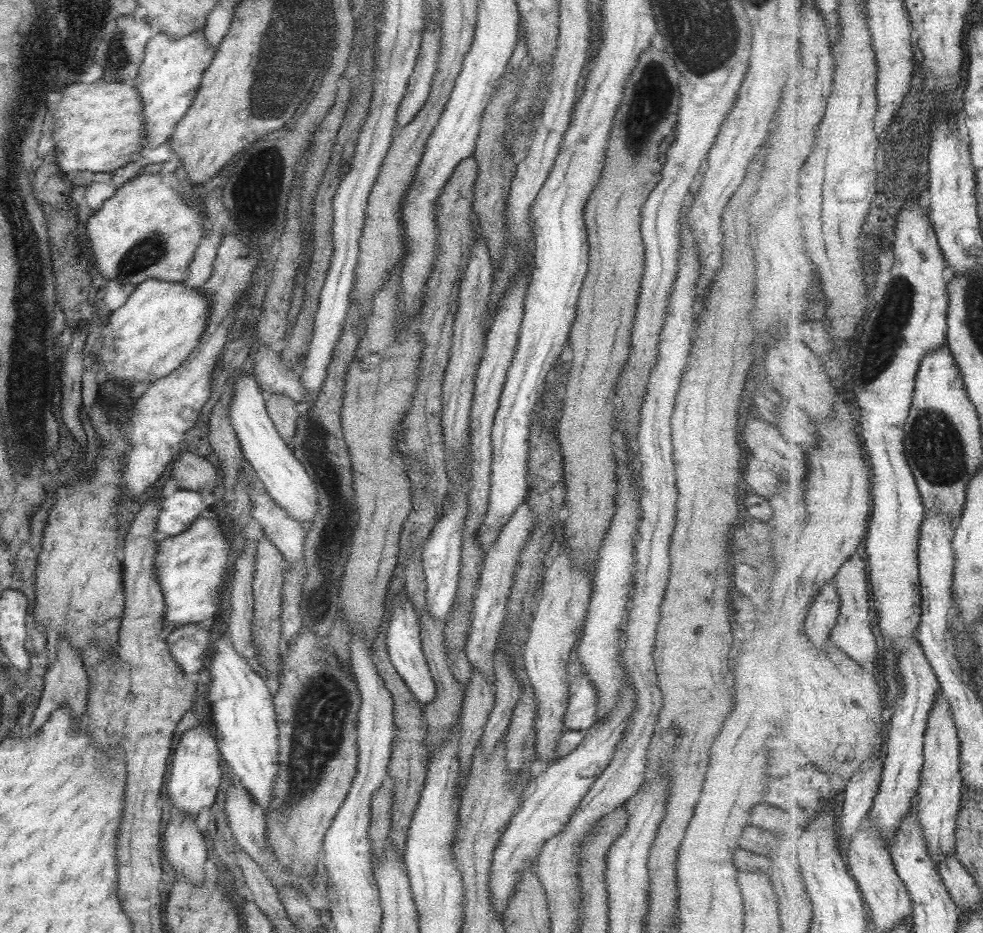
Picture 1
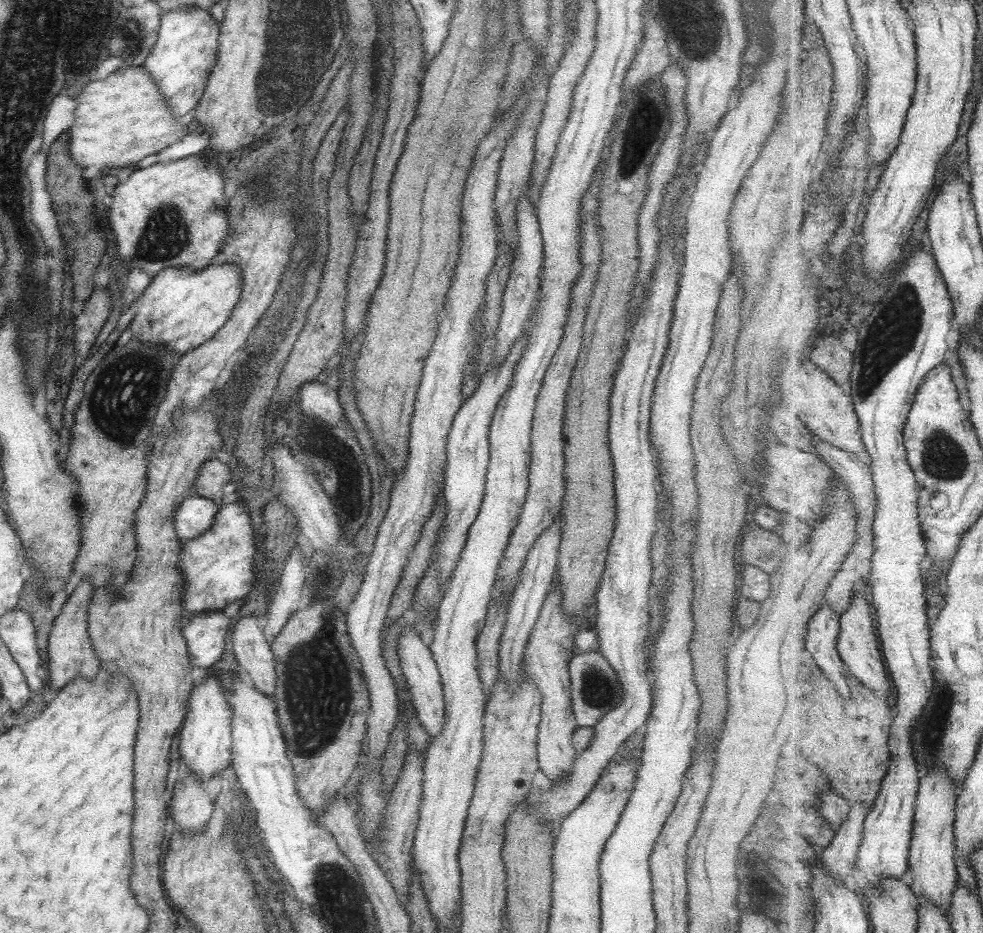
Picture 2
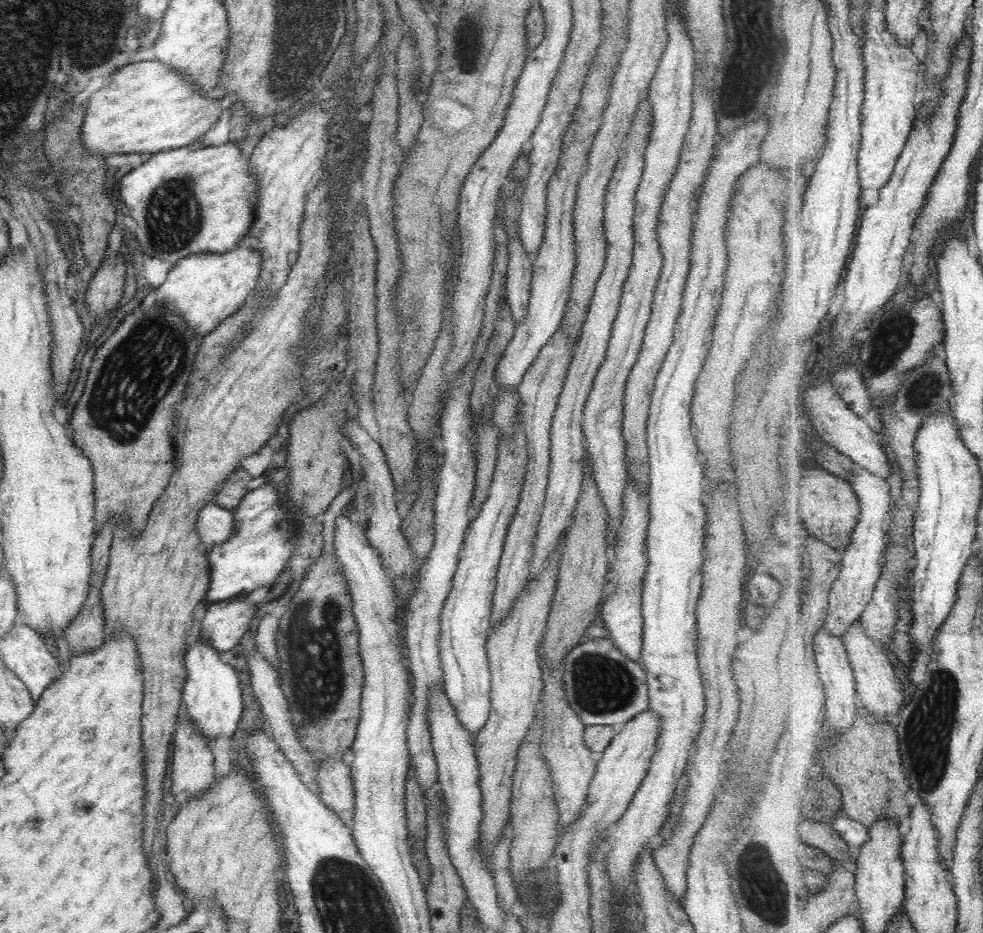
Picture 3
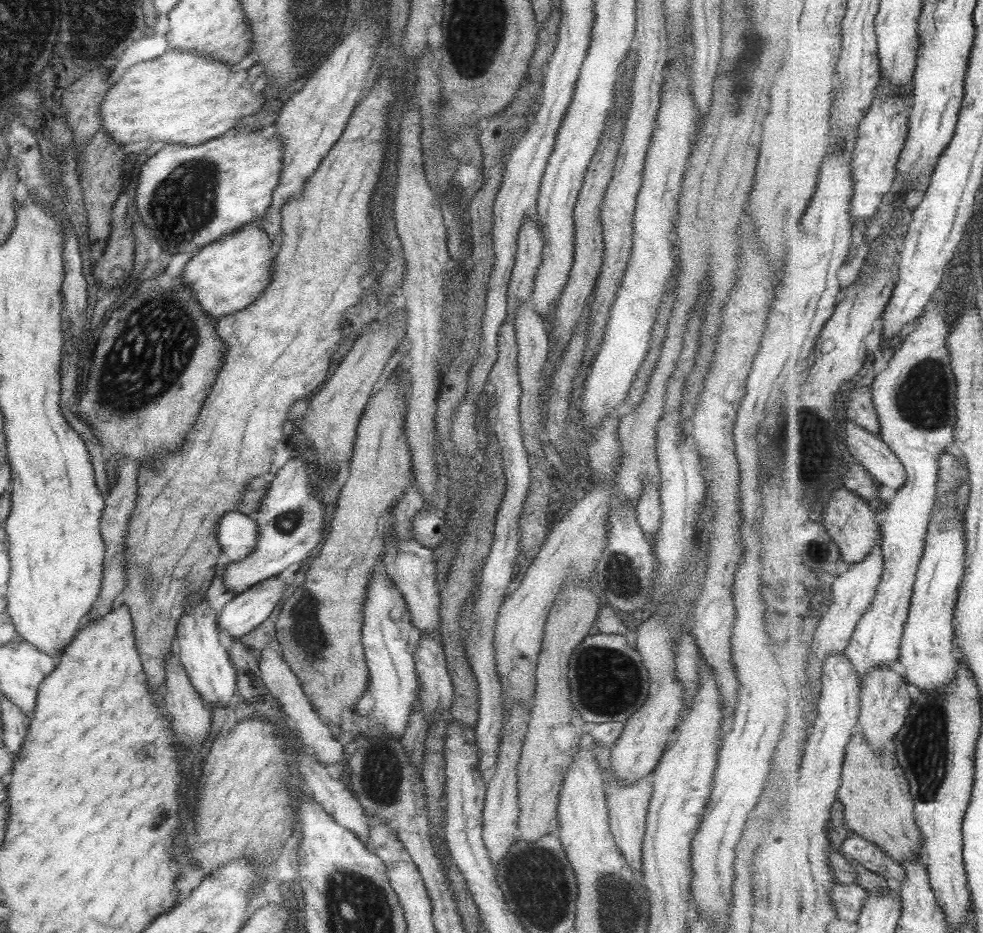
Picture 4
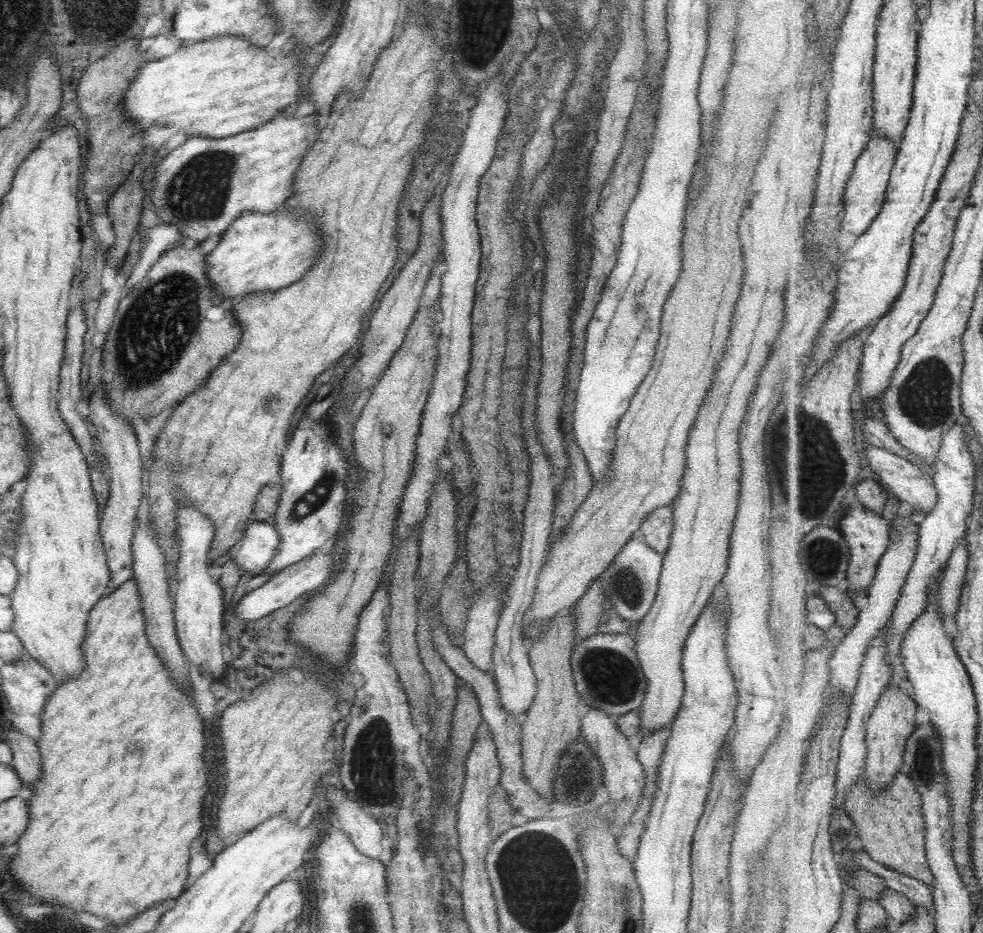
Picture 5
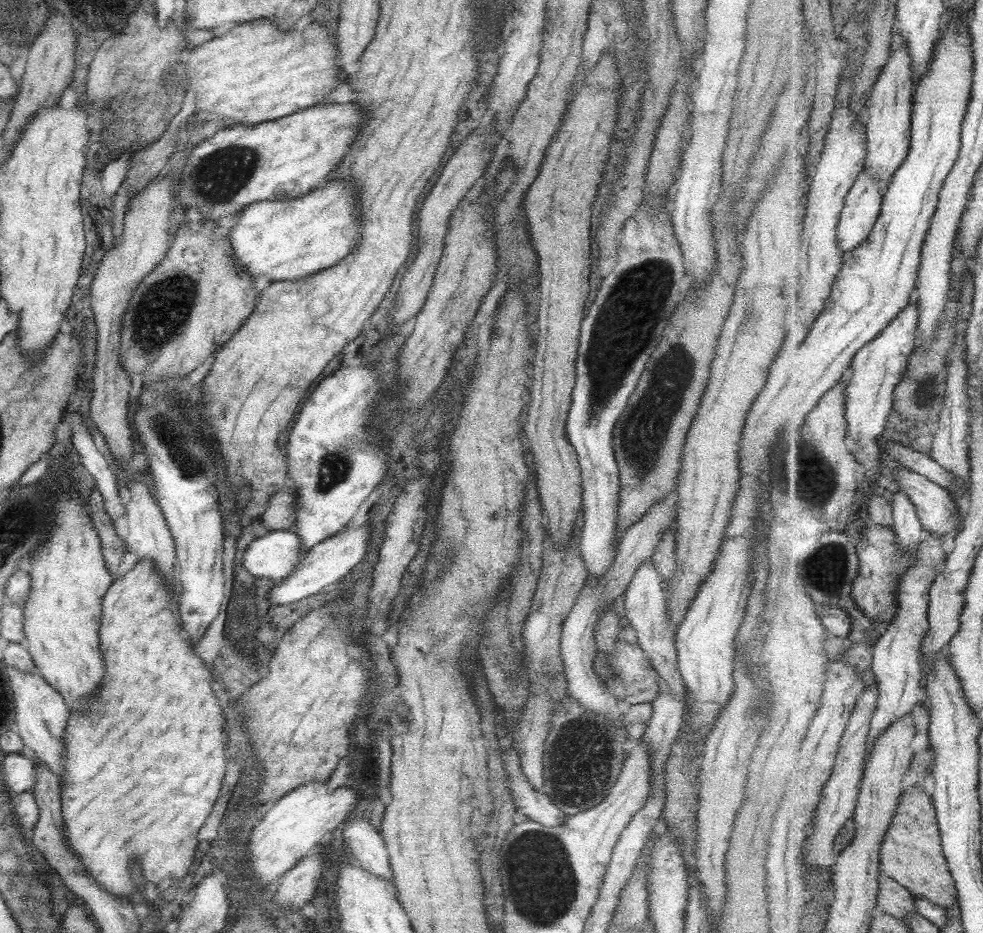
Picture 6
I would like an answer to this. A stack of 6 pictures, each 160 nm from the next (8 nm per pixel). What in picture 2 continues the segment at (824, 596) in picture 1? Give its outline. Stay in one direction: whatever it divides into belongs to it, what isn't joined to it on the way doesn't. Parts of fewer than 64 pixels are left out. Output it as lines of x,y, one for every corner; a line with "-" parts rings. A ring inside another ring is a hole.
824,603
809,621
806,649
812,654
814,662
821,667
825,676
835,684
839,694
845,700
849,700
849,673
837,648
839,636
840,614
831,605

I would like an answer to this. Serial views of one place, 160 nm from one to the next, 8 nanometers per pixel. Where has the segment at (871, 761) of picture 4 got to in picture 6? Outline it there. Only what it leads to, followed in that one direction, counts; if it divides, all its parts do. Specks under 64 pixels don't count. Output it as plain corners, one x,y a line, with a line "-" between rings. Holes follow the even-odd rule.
918,785
907,787
900,810
881,845
880,866
888,877
906,886
913,894
924,896
948,910
957,904
958,890
944,855
940,823
936,816
932,795
925,794

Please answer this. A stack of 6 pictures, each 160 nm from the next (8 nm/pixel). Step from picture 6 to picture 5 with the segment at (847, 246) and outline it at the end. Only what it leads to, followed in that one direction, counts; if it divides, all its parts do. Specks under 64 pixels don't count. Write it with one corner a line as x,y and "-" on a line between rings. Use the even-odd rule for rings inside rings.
872,134
872,140
868,142
864,153
857,159
852,177
845,188
845,210
841,219
843,230
860,237
870,230
873,222
884,209
885,196
895,166
897,145
885,135

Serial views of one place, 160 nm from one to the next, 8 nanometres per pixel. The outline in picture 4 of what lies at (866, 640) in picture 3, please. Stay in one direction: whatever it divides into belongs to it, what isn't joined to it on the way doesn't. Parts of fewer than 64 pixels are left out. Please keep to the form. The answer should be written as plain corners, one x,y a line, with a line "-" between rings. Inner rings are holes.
889,666
871,670
863,680
859,728
869,740
869,744
878,751
892,748
897,734
903,730
903,726
908,721
909,710
913,702
907,692
907,684
906,678
893,672

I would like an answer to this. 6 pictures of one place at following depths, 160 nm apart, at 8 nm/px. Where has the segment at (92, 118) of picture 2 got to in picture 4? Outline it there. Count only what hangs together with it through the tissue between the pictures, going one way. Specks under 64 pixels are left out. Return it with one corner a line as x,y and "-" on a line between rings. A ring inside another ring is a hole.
168,50
153,60
137,62
129,68
106,90
98,113
101,128
108,137
124,146
135,142
164,142
197,146
215,138
229,129
242,116
249,116
261,108
262,94
251,94
251,82
247,81
247,69
233,71
233,64
219,64
191,50

